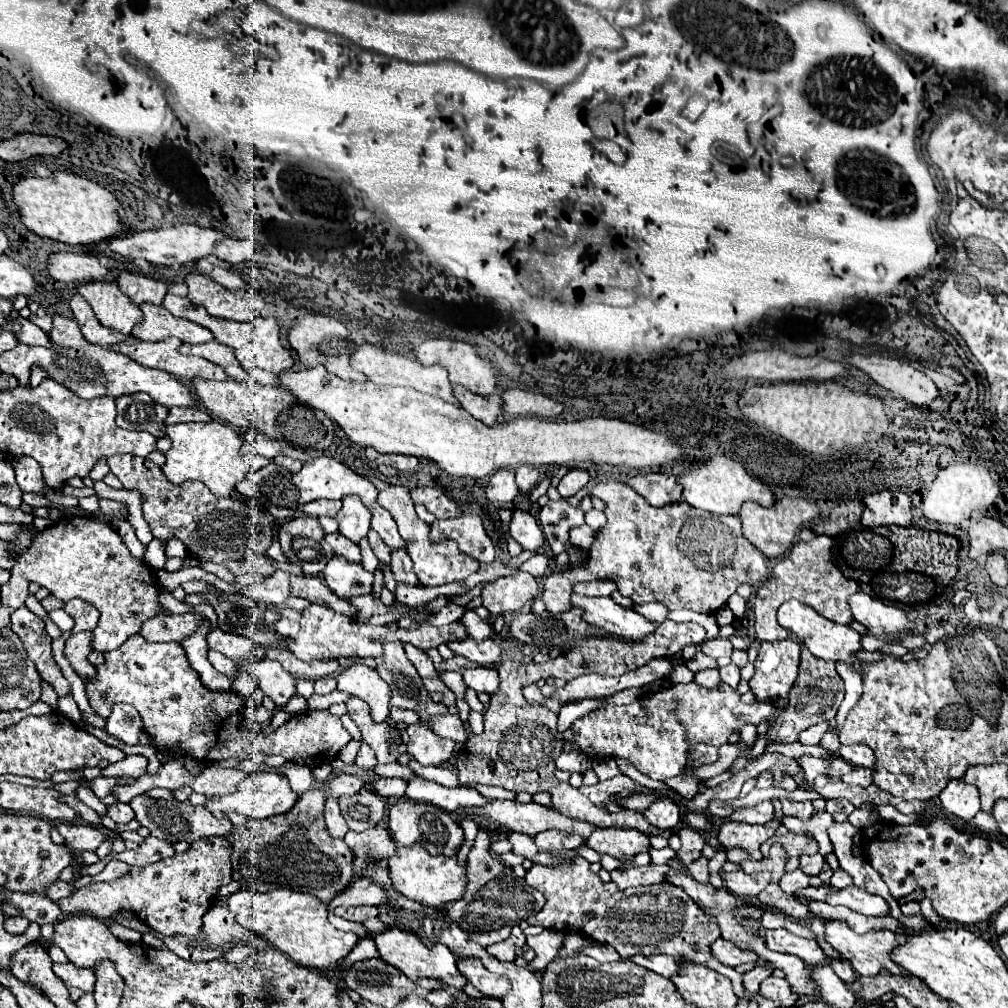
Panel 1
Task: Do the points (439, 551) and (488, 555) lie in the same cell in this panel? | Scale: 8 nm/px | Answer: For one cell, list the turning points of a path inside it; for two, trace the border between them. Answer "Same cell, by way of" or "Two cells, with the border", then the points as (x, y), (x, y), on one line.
Two cells, with the border (431, 525), (429, 537), (433, 541), (441, 541), (446, 538), (452, 539), (457, 542), (461, 553), (468, 554), (469, 557), (475, 558), (480, 563)

